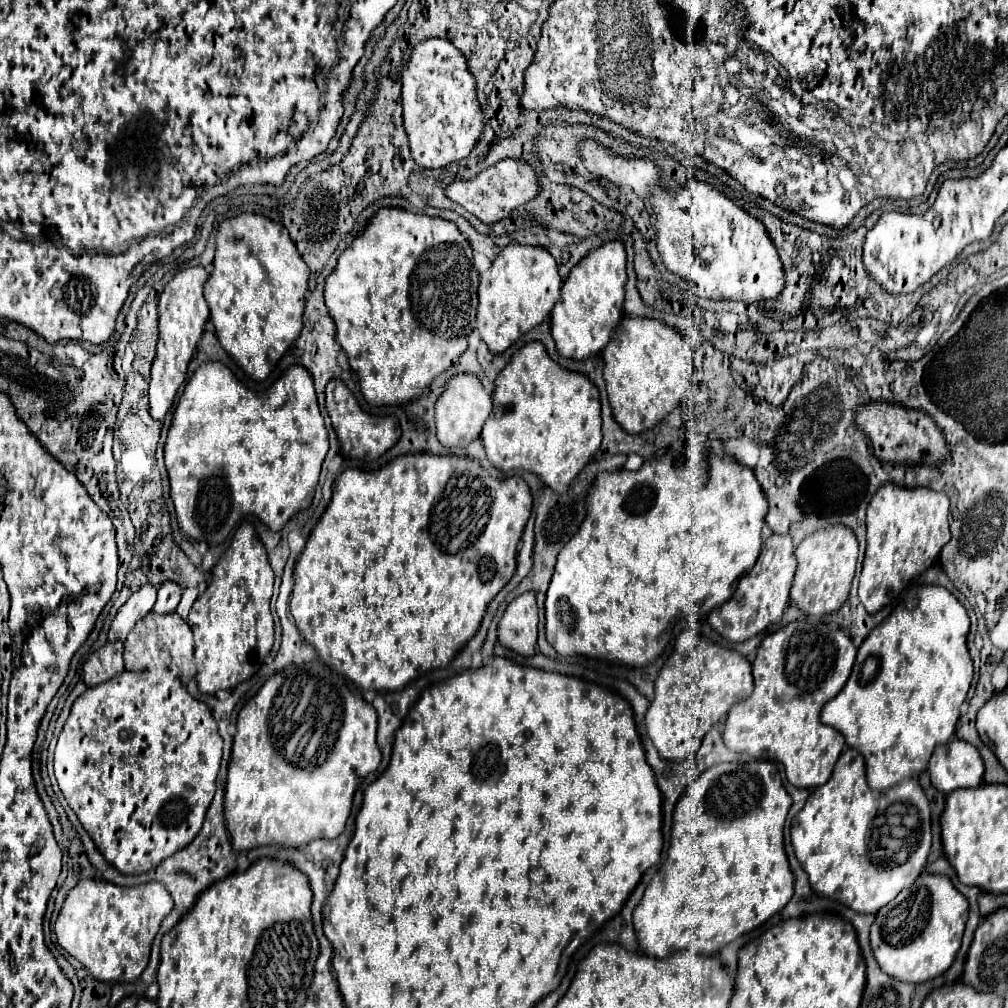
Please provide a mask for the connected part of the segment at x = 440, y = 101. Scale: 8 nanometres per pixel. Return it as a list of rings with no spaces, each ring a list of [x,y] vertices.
[[[430,38],[414,46],[400,72],[404,128],[412,158],[424,168],[442,168],[466,158],[482,134],[484,120],[476,100],[476,82],[464,60],[452,42]]]

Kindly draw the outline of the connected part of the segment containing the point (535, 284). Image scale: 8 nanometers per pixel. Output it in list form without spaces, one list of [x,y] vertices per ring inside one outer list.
[[[510,242],[492,262],[492,266],[480,274],[480,288],[478,288],[478,314],[476,314],[476,328],[486,342],[488,350],[494,354],[502,354],[510,344],[514,344],[522,334],[538,326],[552,310],[552,306],[560,298],[562,278],[558,274],[556,260],[548,254],[548,250],[540,250],[538,246],[520,246],[518,242]]]

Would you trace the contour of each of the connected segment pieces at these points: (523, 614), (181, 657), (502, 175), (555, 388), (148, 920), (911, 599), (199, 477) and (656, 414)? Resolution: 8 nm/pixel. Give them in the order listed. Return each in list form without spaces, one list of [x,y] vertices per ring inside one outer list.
[[[524,592],[506,606],[506,612],[498,622],[498,640],[504,648],[514,650],[520,656],[532,656],[536,652],[536,636],[538,636],[536,594]]]
[[[148,612],[128,634],[124,642],[126,670],[146,670],[148,666],[166,666],[186,684],[196,676],[194,668],[194,640],[190,626],[178,614],[156,614]]]
[[[502,160],[496,166],[486,168],[472,180],[460,180],[446,188],[446,196],[466,208],[470,214],[474,214],[484,224],[494,224],[510,216],[512,210],[518,206],[530,202],[538,194],[538,180],[530,166],[526,166],[522,160]]]
[[[530,342],[522,346],[504,370],[496,378],[496,390],[492,394],[494,410],[484,422],[482,442],[488,454],[488,460],[500,470],[528,470],[556,492],[568,490],[570,482],[578,476],[578,472],[588,464],[594,452],[600,446],[600,398],[596,386],[588,380],[588,376],[564,370],[558,366],[546,352],[544,344]]]
[[[80,880],[66,896],[54,932],[58,944],[102,982],[134,982],[148,964],[150,946],[162,920],[172,910],[172,898],[160,882],[134,888],[104,880]]]
[[[942,586],[910,588],[892,614],[876,626],[858,648],[854,670],[836,698],[820,712],[820,720],[844,734],[846,744],[860,750],[866,760],[866,778],[872,790],[886,790],[900,780],[918,776],[928,768],[936,744],[948,742],[956,732],[960,706],[972,682],[972,658],[966,648],[970,618],[964,606]]]
[[[222,362],[200,364],[176,406],[164,446],[170,496],[176,506],[180,530],[190,540],[220,544],[246,514],[256,514],[272,532],[282,530],[298,510],[312,504],[326,452],[328,430],[318,410],[312,376],[304,366],[290,366],[286,374],[260,396],[248,390]]]
[[[624,316],[612,332],[610,344],[604,348],[604,380],[608,400],[616,422],[630,434],[644,432],[670,414],[678,402],[686,396],[692,378],[692,348],[680,336],[680,332],[660,320],[652,318],[628,318]]]

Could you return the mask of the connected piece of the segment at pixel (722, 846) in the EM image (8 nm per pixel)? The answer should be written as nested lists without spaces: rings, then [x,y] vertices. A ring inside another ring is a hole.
[[[766,760],[716,764],[698,776],[674,808],[668,858],[650,880],[640,904],[634,908],[634,930],[642,950],[666,958],[674,950],[716,954],[726,944],[752,932],[780,912],[792,898],[794,878],[784,852],[784,820],[792,798],[782,786],[776,764]]]

